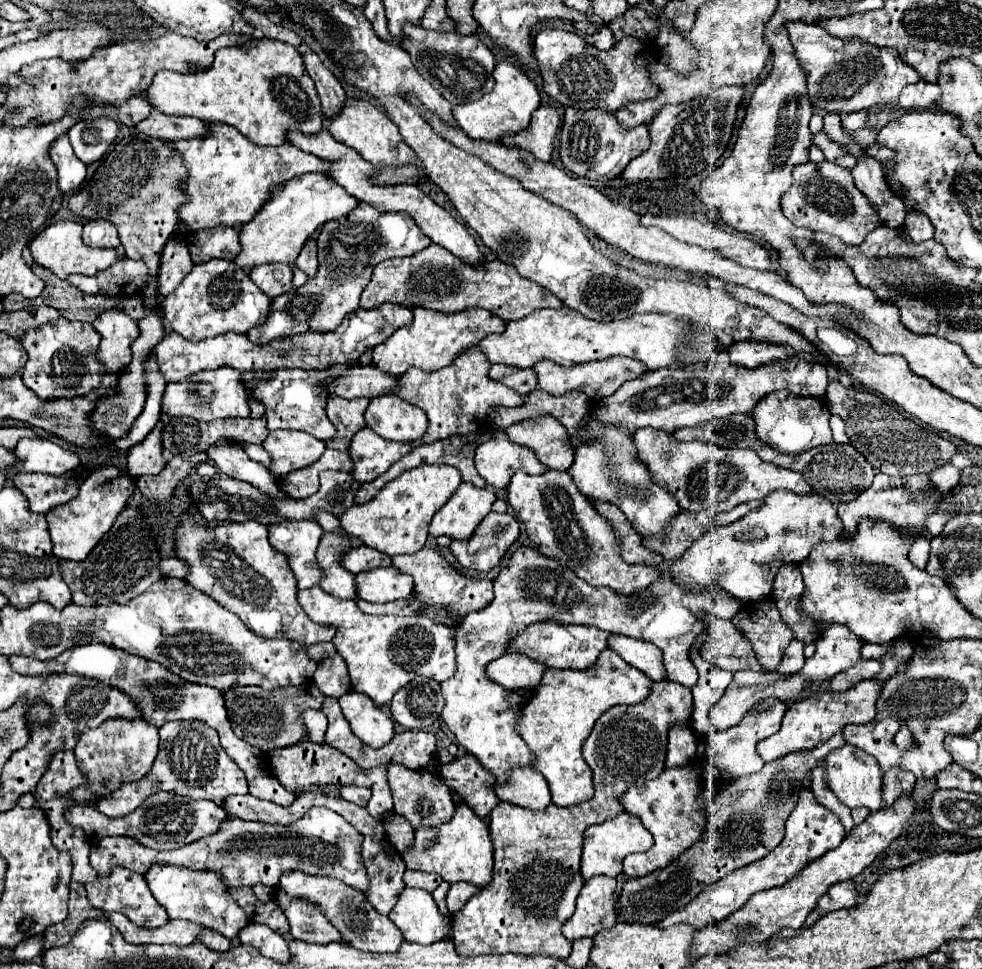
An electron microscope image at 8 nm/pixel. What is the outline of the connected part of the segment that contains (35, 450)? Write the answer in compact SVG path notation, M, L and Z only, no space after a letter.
M24 439L16 445L14 453L20 461L20 471L24 473L64 475L80 465L76 453L48 439Z

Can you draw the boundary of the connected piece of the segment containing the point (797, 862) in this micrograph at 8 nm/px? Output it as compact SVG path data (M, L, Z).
M802 789L798 805L786 821L786 835L784 835L782 843L772 853L768 853L768 857L764 857L760 861L754 861L752 865L740 867L736 873L730 873L728 877L716 881L712 887L704 889L684 909L678 909L678 911L670 913L660 925L662 927L672 927L672 925L678 925L678 923L688 923L688 925L694 925L694 929L704 929L708 925L714 925L714 923L726 919L730 913L738 911L754 893L788 883L810 861L822 857L830 849L836 849L842 843L844 837L846 837L846 831L840 825L840 819L832 811L828 811L826 807L816 803L810 789Z

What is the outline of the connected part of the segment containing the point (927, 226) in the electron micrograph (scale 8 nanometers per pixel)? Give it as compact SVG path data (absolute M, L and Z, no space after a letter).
M914 209L908 211L908 217L904 219L904 229L912 237L912 241L916 241L916 243L928 241L934 235L932 223L928 221L928 217L924 217L924 213L916 213Z

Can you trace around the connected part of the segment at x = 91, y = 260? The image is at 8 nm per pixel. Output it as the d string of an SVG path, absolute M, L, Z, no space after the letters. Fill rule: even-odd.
M52 221L46 229L42 229L30 243L30 253L38 265L48 271L54 271L56 277L68 279L72 273L96 275L98 271L108 269L116 259L116 249L92 249L82 243L82 225L76 221Z

